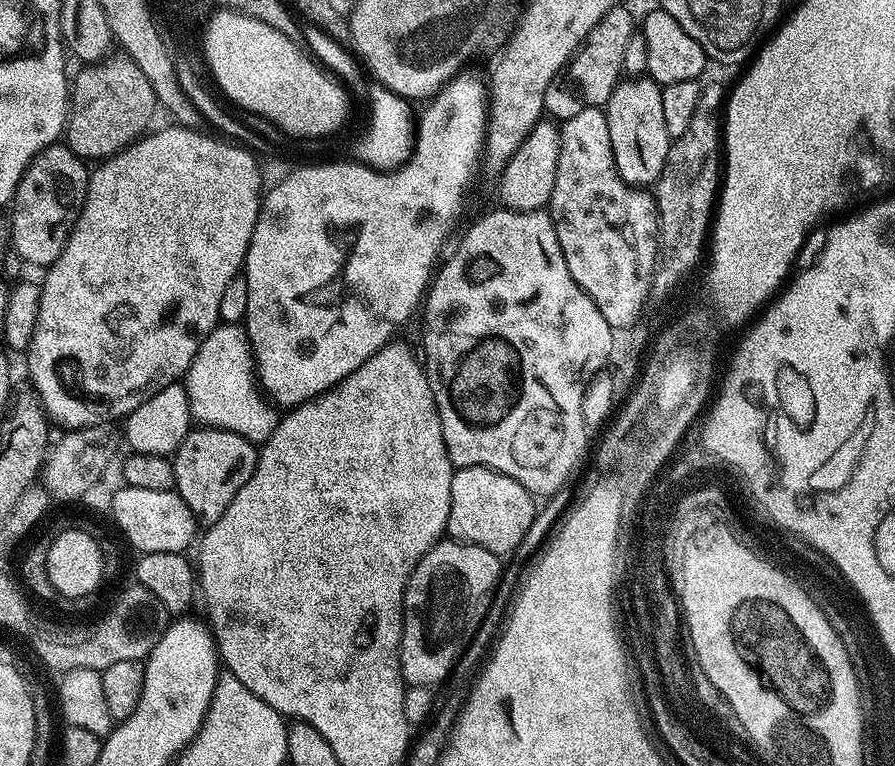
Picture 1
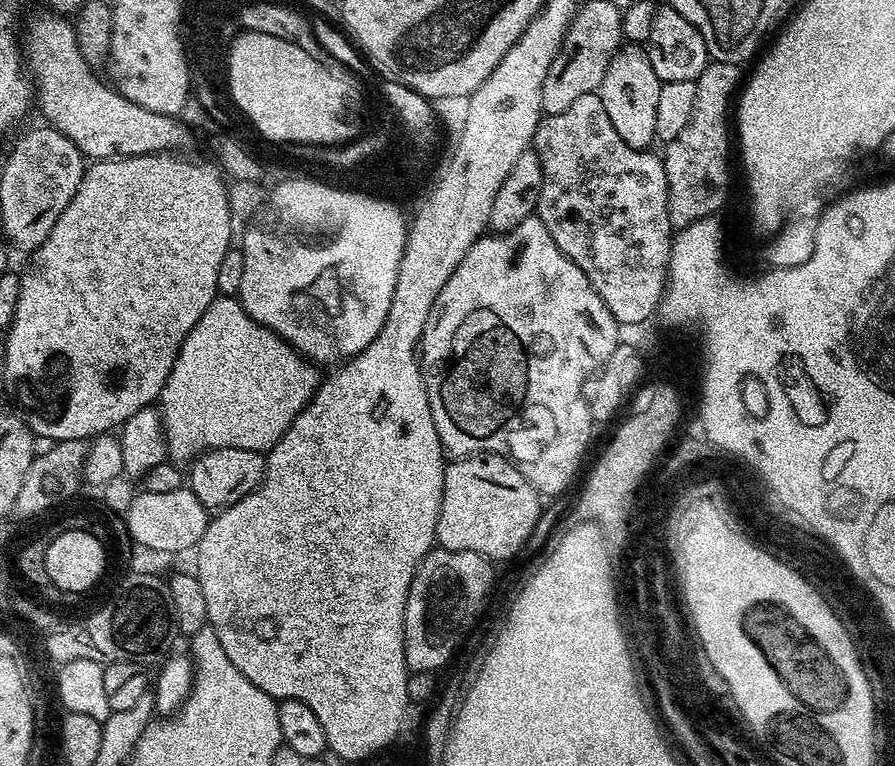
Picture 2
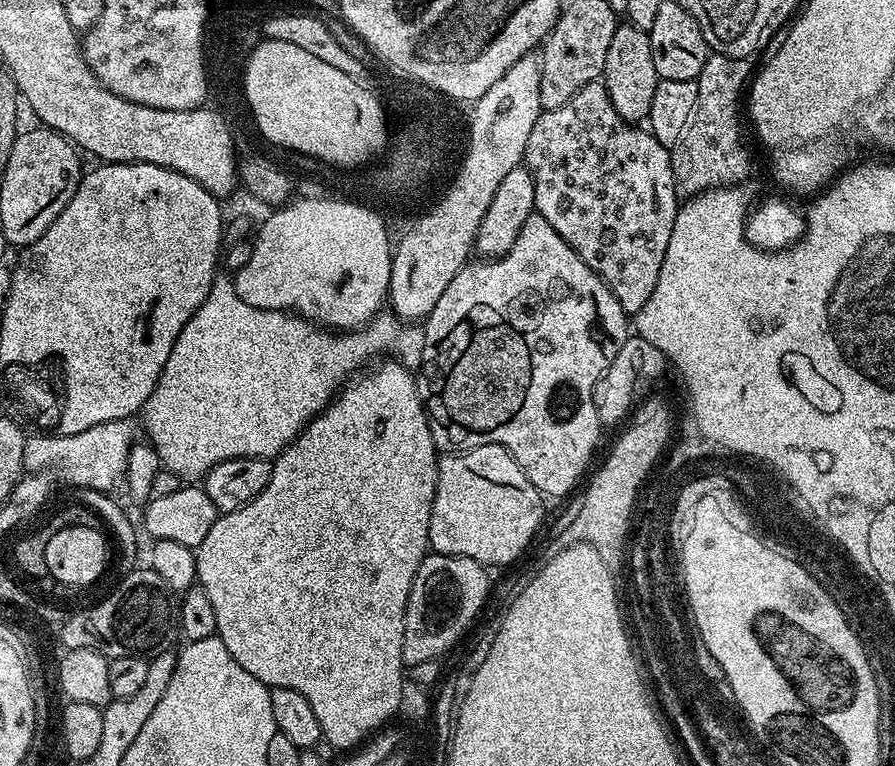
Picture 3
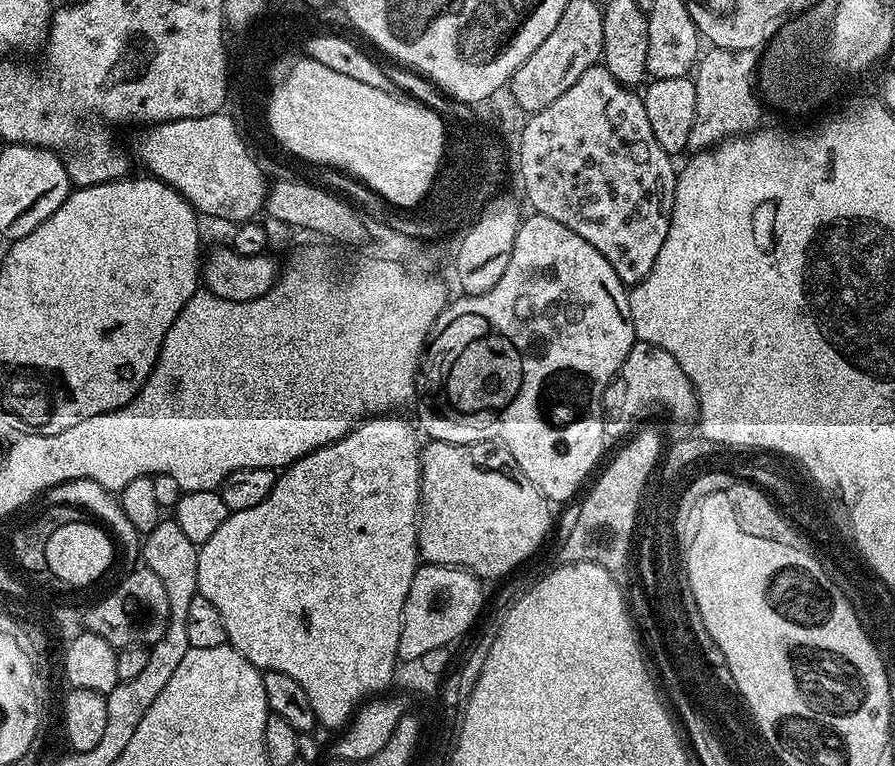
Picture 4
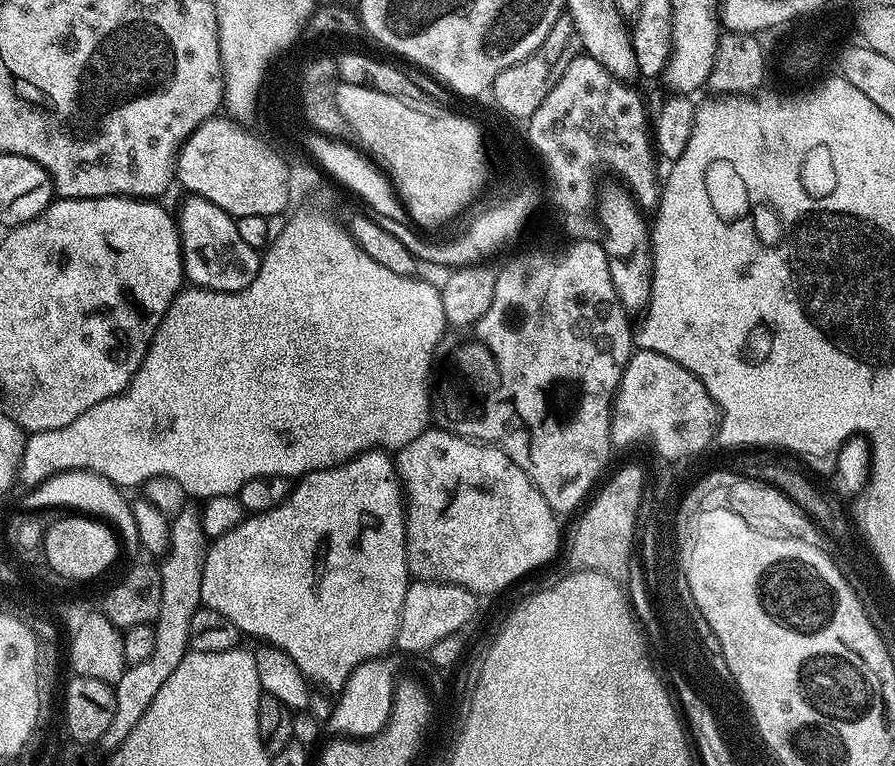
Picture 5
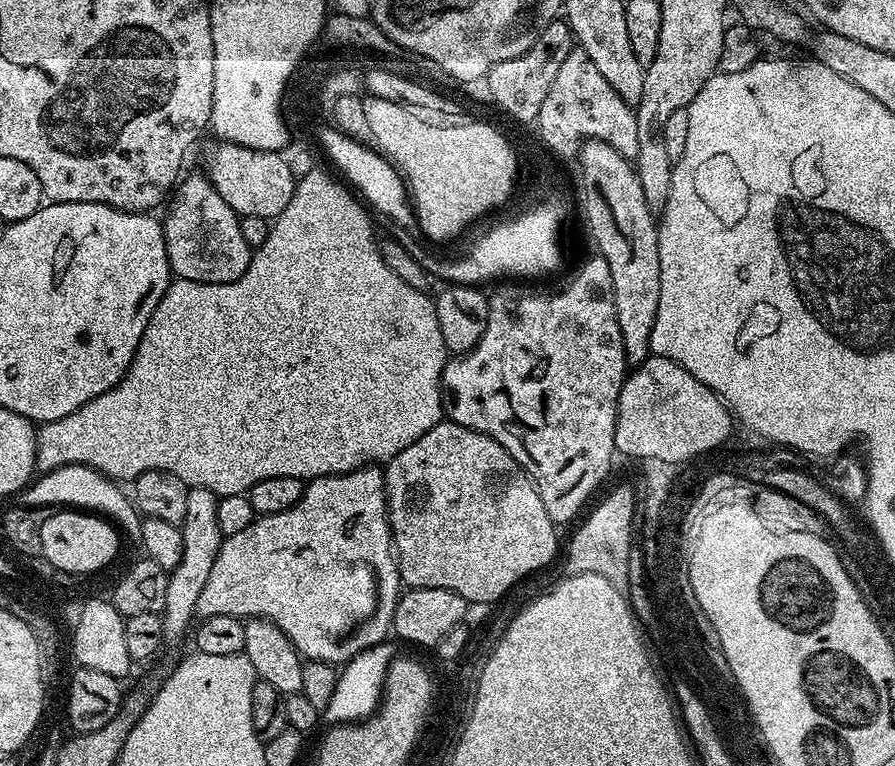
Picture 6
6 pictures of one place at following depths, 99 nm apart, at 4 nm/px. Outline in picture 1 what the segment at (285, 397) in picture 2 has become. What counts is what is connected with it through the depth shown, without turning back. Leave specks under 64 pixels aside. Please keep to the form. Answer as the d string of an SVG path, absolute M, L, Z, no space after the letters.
M221 323L210 335L204 337L203 342L198 346L198 352L194 354L190 362L182 383L184 394L188 397L188 411L191 412L192 419L197 425L233 432L257 446L268 440L270 434L274 434L278 412L275 412L277 409L266 399L258 383L256 361L252 358L252 344L248 340L248 333L240 324Z

